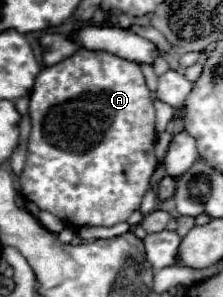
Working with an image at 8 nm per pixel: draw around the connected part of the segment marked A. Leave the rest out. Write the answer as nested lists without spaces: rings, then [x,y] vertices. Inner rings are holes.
[[[79,48],[73,56],[41,70],[31,92],[29,116],[31,134],[27,142],[27,160],[19,178],[21,192],[27,200],[75,228],[115,226],[125,222],[131,212],[141,206],[149,188],[149,178],[157,168],[157,158],[153,154],[157,132],[151,92],[139,64],[107,52]]]

